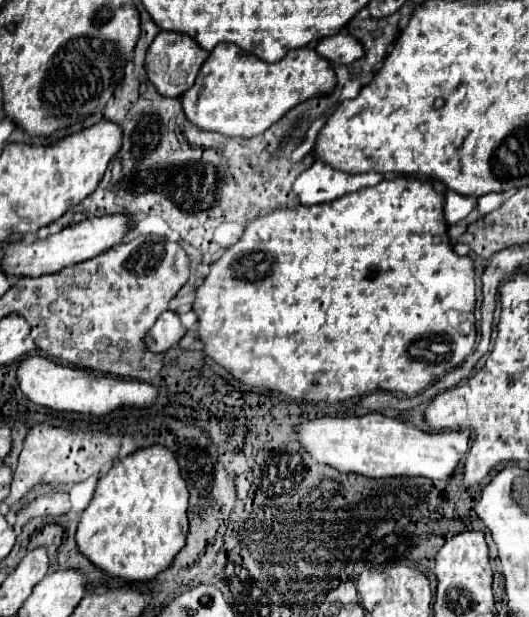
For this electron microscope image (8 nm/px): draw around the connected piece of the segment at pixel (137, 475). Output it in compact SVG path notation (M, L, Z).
M162 445L142 447L116 461L112 469L98 479L94 497L80 517L76 543L80 553L108 575L150 579L164 571L186 545L186 509L188 487L172 451Z

